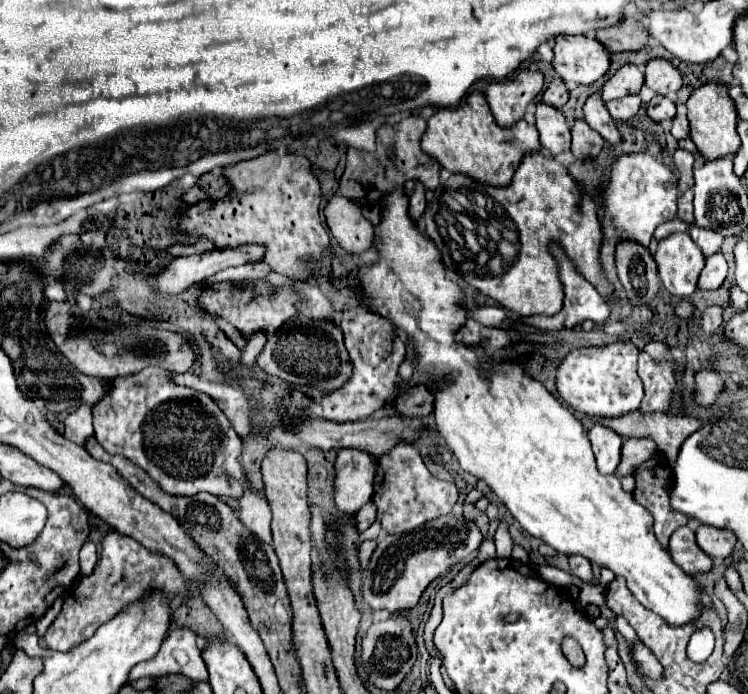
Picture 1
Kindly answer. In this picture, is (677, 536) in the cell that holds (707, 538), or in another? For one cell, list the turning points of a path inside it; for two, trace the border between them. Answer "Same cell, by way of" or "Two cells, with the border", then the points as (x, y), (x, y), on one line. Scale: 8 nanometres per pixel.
Two cells, with the border (695, 531), (696, 541), (698, 542), (700, 549), (702, 549), (702, 551), (704, 551), (706, 555), (709, 555), (711, 558), (714, 559)

